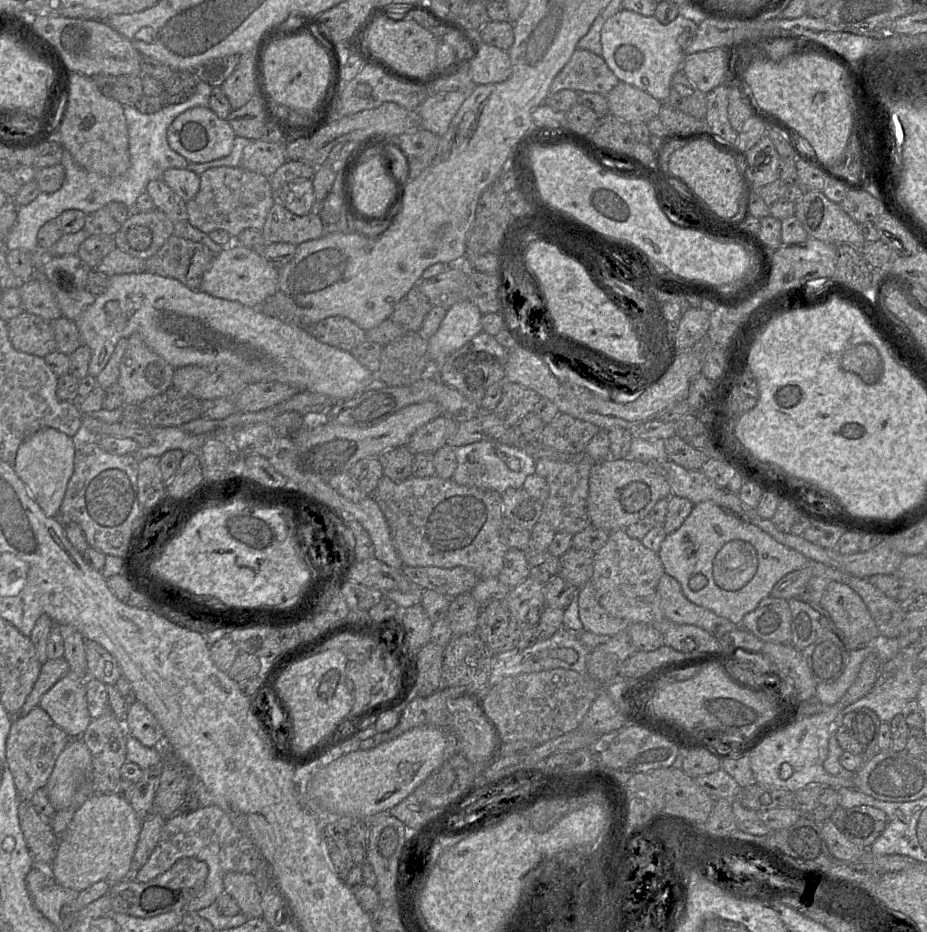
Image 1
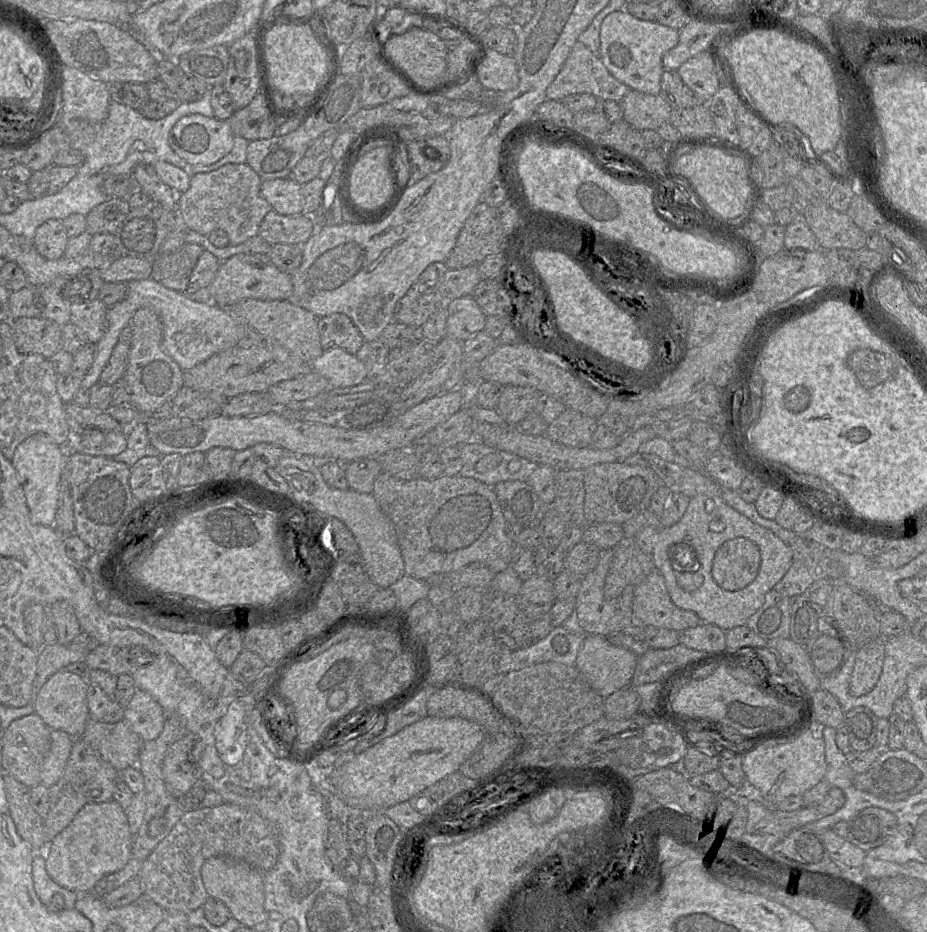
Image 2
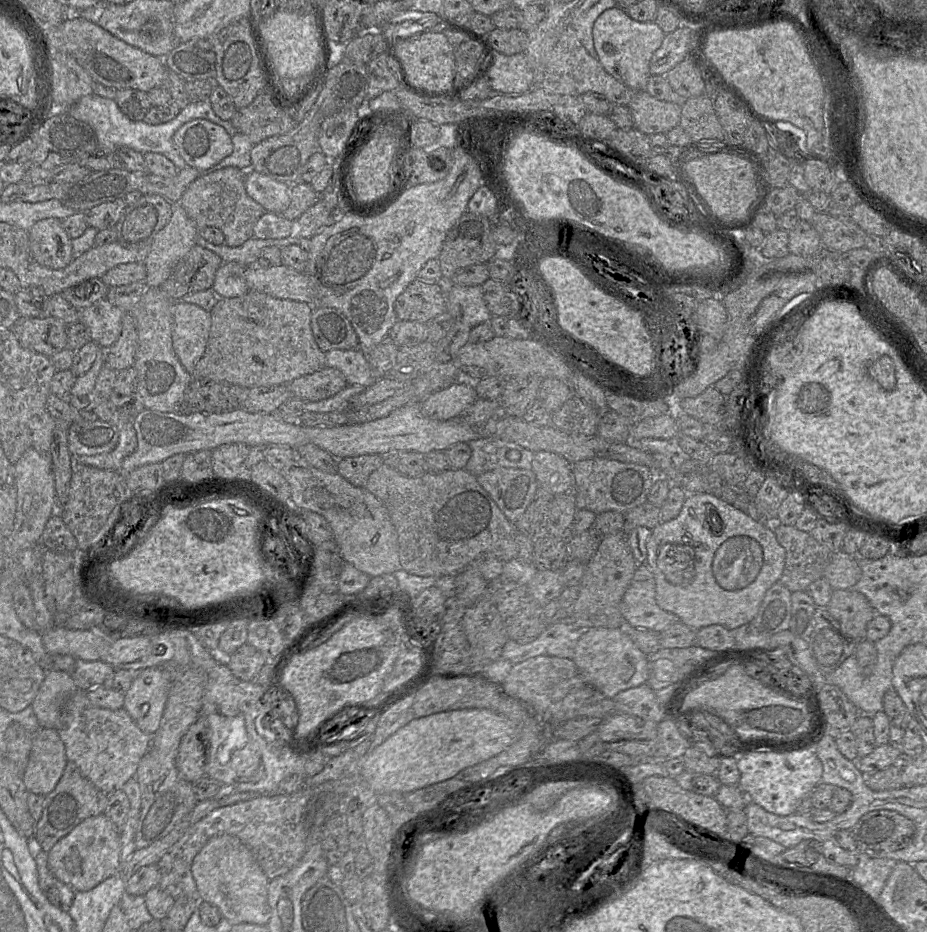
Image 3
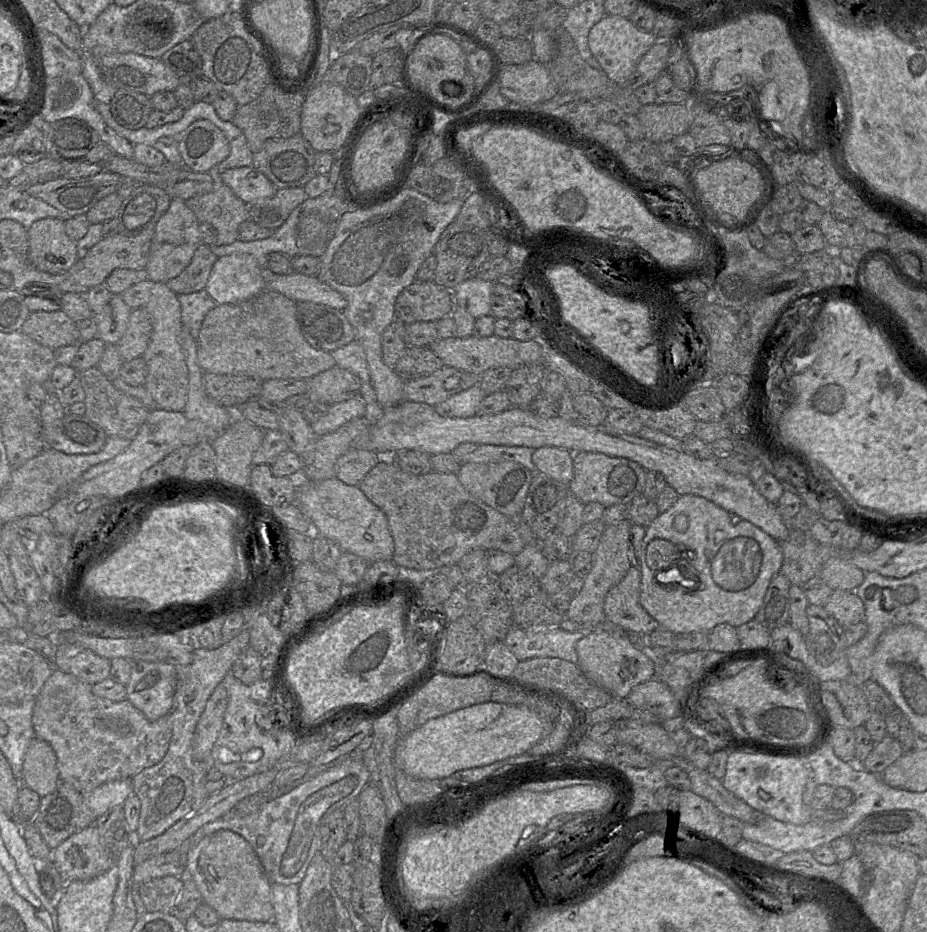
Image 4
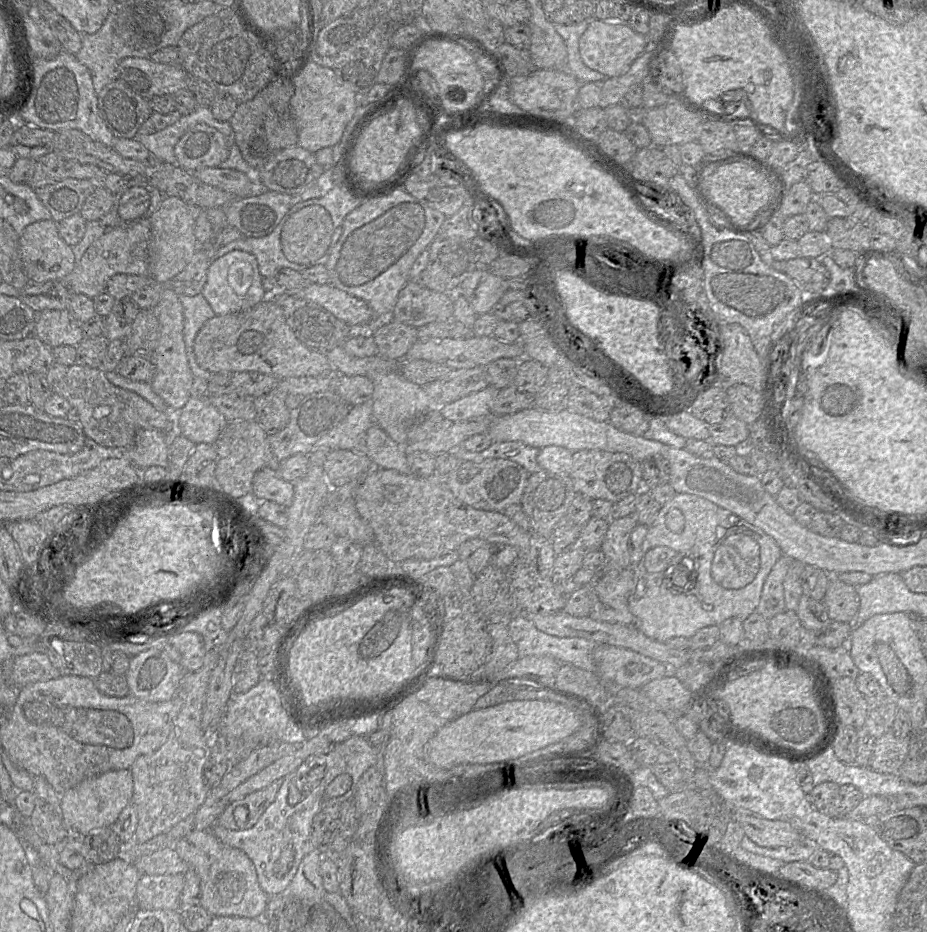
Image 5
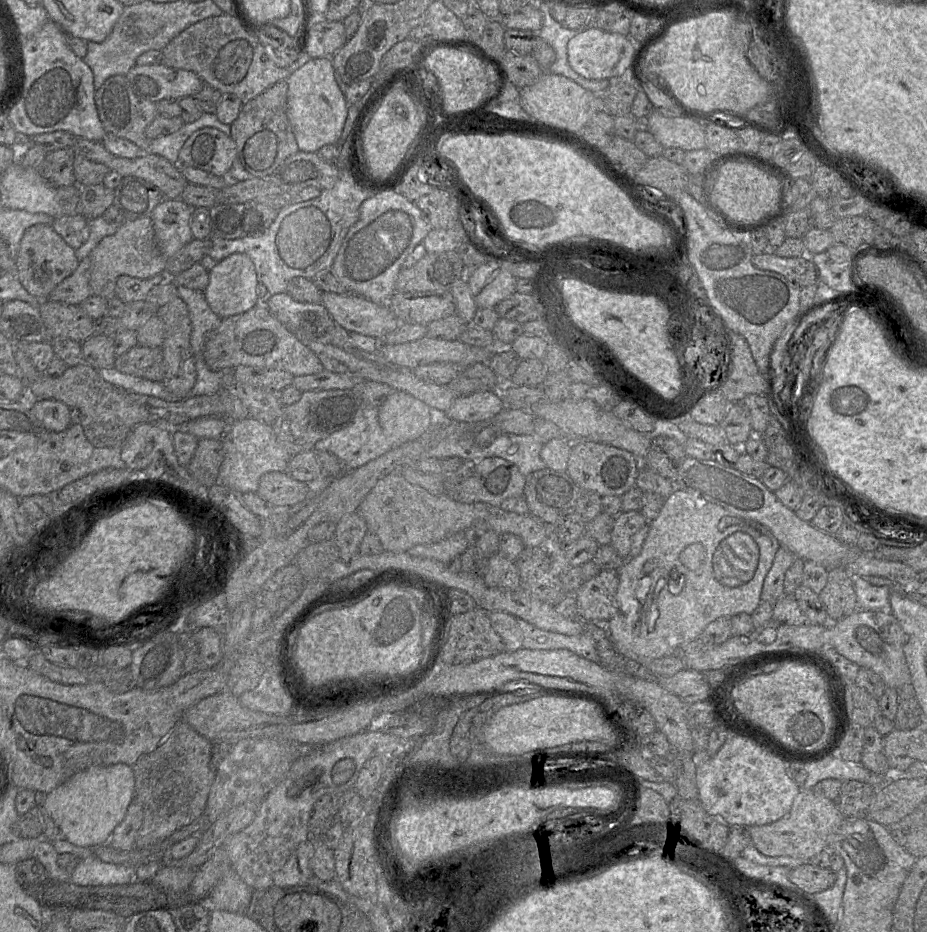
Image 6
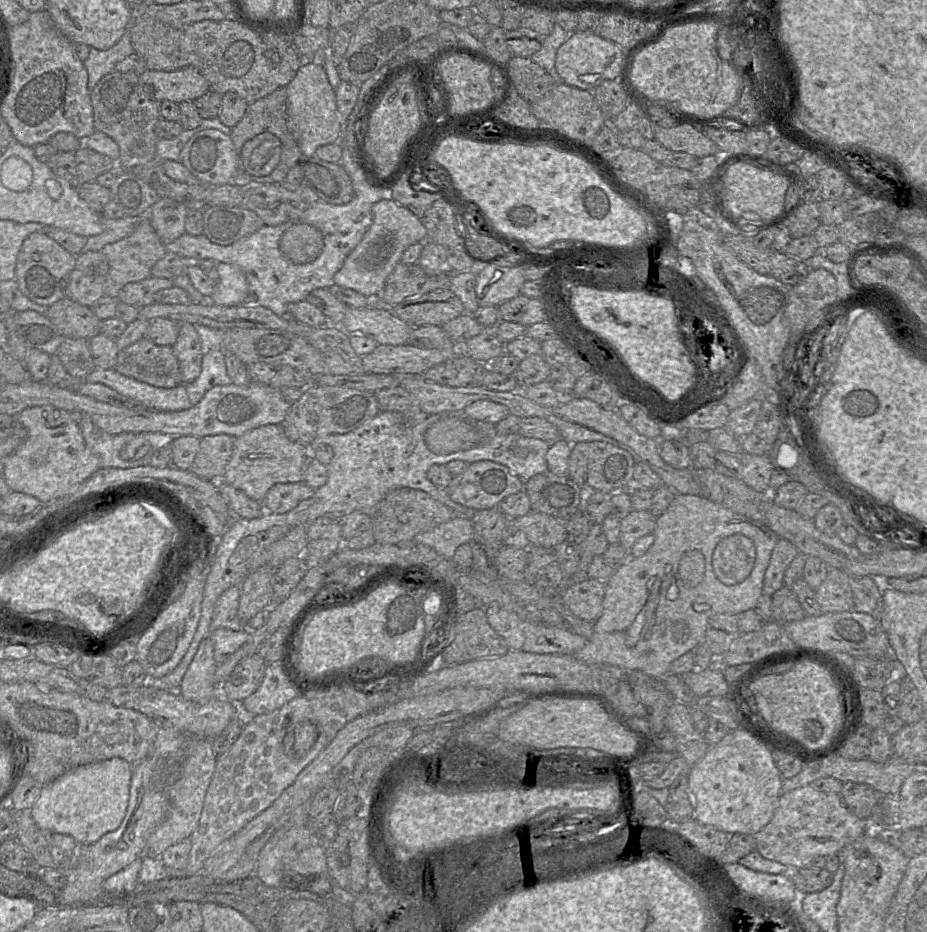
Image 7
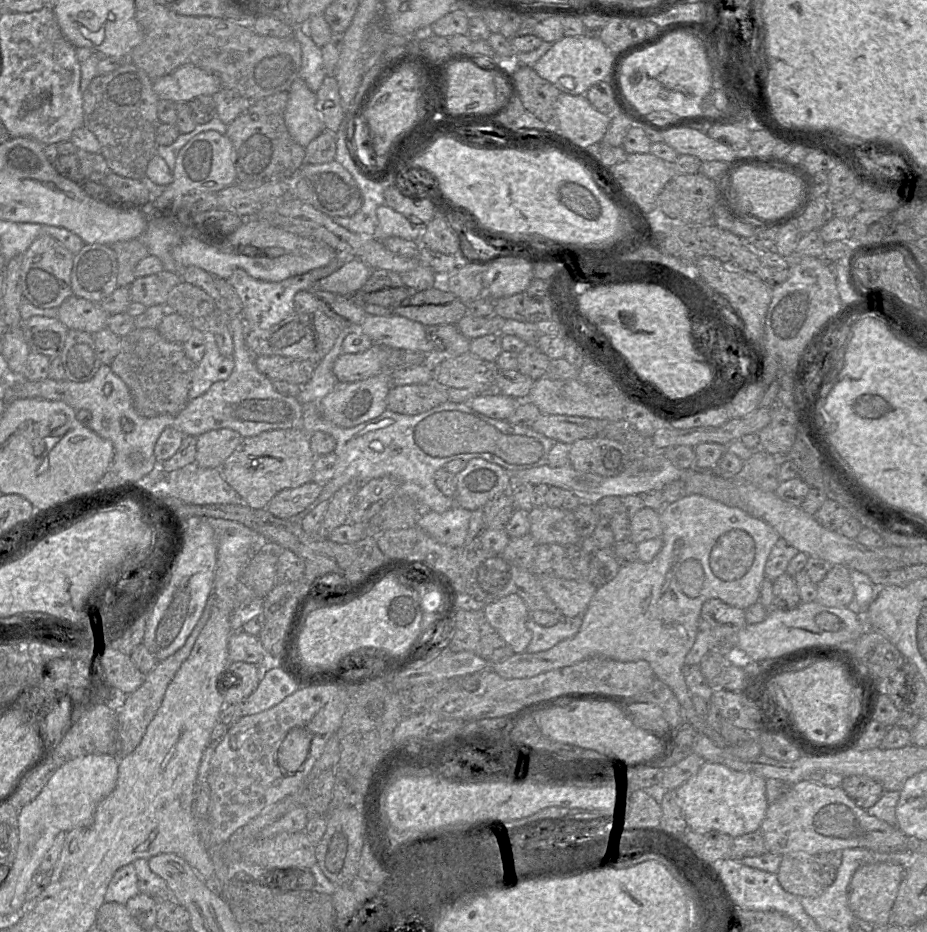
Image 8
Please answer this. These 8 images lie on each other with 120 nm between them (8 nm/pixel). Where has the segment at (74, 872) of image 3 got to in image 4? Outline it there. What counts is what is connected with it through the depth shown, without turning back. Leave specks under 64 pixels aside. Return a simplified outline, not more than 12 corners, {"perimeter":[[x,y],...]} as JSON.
{"perimeter":[[95,825],[51,850],[66,882],[112,866]]}

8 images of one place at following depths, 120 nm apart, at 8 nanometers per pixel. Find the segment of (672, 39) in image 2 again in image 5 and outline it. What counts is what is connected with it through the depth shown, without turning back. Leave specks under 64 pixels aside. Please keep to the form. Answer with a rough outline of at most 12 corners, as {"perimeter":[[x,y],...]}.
{"perimeter":[[594,18],[579,38],[583,63],[607,78],[648,47],[628,23]]}

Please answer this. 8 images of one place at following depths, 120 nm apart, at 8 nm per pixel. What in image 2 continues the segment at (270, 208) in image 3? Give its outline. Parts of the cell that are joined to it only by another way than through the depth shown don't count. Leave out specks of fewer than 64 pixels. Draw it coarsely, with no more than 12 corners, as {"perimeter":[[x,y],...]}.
{"perimeter":[[293,179],[263,180],[260,192],[277,213],[297,215],[302,185]]}

